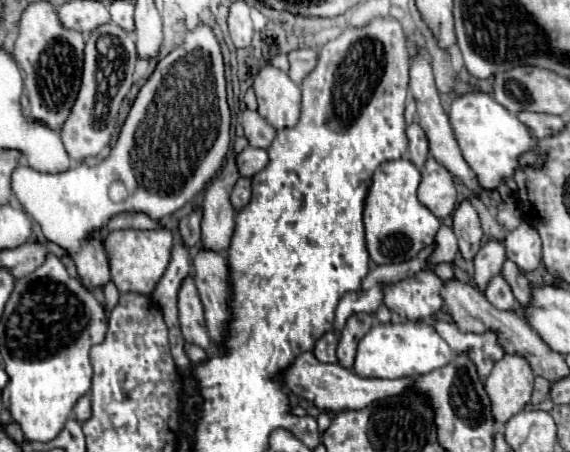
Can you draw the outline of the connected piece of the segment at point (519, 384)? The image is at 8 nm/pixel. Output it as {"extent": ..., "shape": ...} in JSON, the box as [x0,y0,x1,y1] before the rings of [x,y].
{"extent":[485,353,533,423],"shape":[[[507,353],[493,367],[485,381],[485,389],[491,399],[495,421],[505,423],[529,403],[533,391],[533,371],[525,357]]]}

